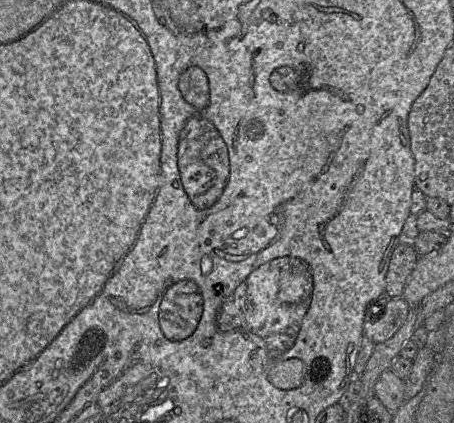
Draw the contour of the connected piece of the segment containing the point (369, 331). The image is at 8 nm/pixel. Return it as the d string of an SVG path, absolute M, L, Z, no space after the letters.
M392 298L384 306L384 313L373 315L363 325L363 335L374 344L390 339L405 323L410 306L401 298Z

